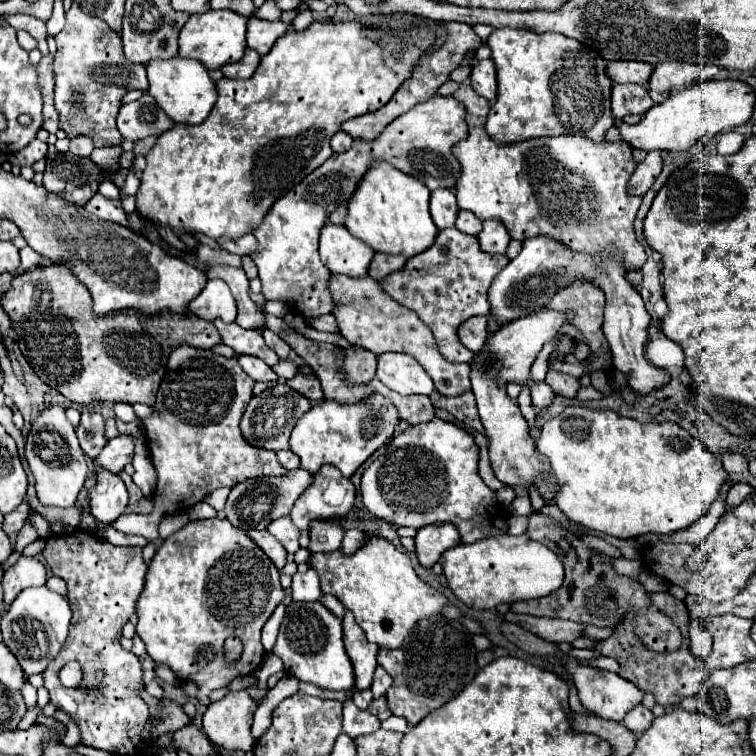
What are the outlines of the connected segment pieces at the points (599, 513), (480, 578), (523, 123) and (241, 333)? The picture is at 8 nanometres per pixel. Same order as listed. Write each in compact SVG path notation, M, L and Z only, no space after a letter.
M566 407L560 415L544 423L536 449L540 455L550 459L550 473L558 483L554 503L560 511L588 529L620 539L646 533L670 535L674 531L688 529L708 511L726 481L722 463L706 449L702 441L692 437L674 421L640 423L618 415L612 409Z
M510 533L486 537L472 545L460 543L442 555L442 565L452 593L474 609L494 609L500 603L546 597L558 591L564 579L562 561L550 549L526 535Z
M498 27L492 31L492 35L488 37L488 47L492 49L492 61L496 65L496 75L498 75L498 97L496 103L492 107L494 113L488 113L488 121L486 121L486 131L492 133L492 137L496 141L502 143L514 143L514 141L524 141L530 137L558 137L558 135L580 135L586 137L594 143L602 143L606 137L606 131L614 125L614 115L610 111L610 89L612 89L612 81L606 75L606 61L598 55L598 53L588 53L586 47L580 41L574 41L570 37L564 37L562 33L536 33L532 29L524 29L524 27Z
M216 319L214 325L222 335L222 343L232 347L236 355L256 355L262 361L266 361L270 367L274 367L280 361L280 357L266 347L262 333L242 329L236 323L224 323L222 319Z

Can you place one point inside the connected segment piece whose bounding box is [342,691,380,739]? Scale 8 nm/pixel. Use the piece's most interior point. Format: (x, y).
(356, 722)

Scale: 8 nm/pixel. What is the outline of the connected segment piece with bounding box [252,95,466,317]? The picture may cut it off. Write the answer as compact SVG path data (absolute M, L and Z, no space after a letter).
M434 95L432 99L414 105L404 115L396 117L376 139L354 139L352 147L344 153L334 153L314 173L302 179L286 197L274 203L266 221L254 229L258 249L252 261L258 267L258 279L262 281L262 295L286 303L292 311L304 317L320 317L332 313L336 307L328 289L330 271L320 263L318 237L326 225L328 215L340 205L350 201L358 183L374 161L386 161L406 175L420 179L430 191L436 187L452 189L458 179L458 161L452 155L452 145L466 137L466 111L454 97Z

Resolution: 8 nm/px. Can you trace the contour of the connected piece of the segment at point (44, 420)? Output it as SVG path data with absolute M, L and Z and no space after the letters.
M60 405L48 407L32 423L26 441L26 459L36 479L36 493L40 503L50 507L74 507L78 493L84 489L84 483L88 479L88 465L78 437Z

